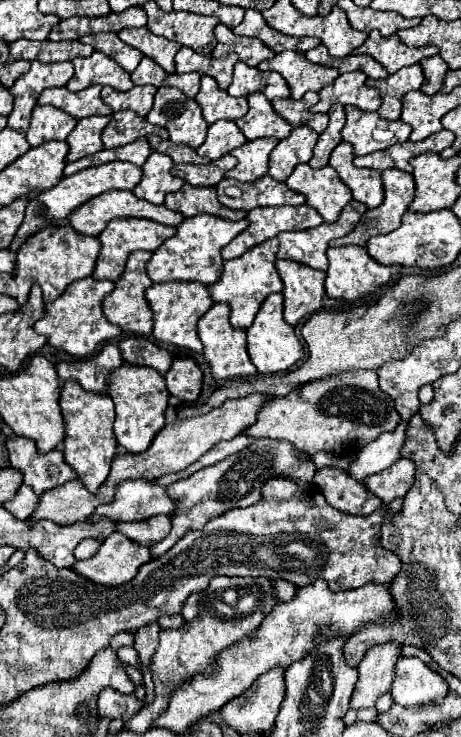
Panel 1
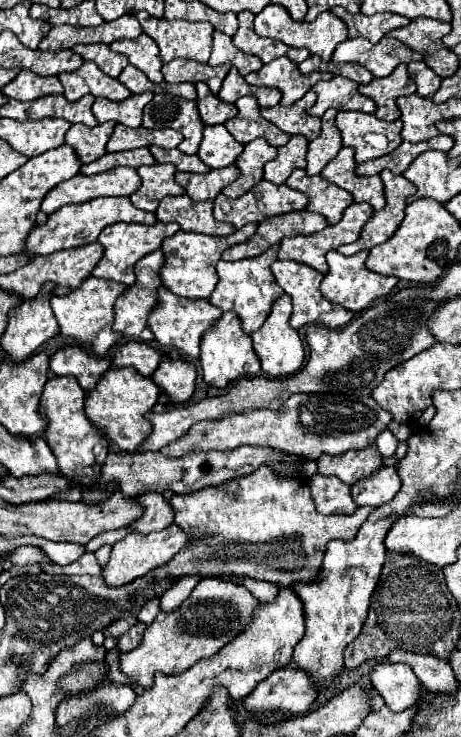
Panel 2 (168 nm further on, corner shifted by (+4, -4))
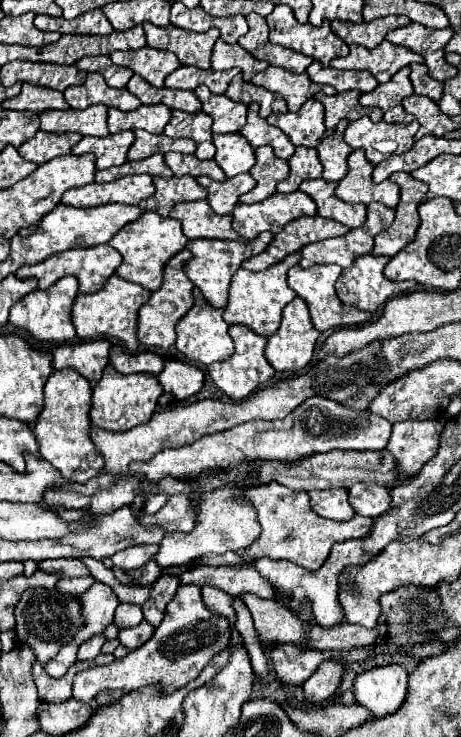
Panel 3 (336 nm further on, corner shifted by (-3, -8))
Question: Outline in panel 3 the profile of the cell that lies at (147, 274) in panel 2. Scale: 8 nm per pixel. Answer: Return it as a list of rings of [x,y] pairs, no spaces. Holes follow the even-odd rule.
[[[185,248],[179,254],[175,254],[163,272],[163,286],[151,294],[151,300],[147,304],[141,306],[139,310],[139,328],[137,328],[137,336],[141,344],[147,346],[157,346],[157,348],[169,348],[175,344],[177,334],[175,334],[175,326],[177,322],[191,310],[193,306],[193,284],[185,274],[185,262],[191,260],[191,252]]]

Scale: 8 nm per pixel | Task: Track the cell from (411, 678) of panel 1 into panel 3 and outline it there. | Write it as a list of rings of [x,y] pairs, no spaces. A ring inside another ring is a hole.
[[[399,664],[371,668],[355,678],[353,694],[357,704],[371,710],[373,716],[387,716],[405,700],[407,670]]]

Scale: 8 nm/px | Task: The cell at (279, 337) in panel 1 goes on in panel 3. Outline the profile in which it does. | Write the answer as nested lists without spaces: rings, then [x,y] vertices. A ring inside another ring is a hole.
[[[295,298],[283,310],[279,330],[267,338],[265,356],[277,372],[301,370],[311,362],[319,332],[311,324],[309,308],[303,298]]]

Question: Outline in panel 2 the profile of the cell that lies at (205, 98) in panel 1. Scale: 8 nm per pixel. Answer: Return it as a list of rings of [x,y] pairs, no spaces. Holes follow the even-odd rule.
[[[198,82],[196,84],[196,92],[198,92],[198,98],[196,98],[196,104],[198,104],[198,112],[200,112],[200,118],[204,124],[224,124],[226,120],[234,118],[236,116],[236,108],[234,104],[228,104],[228,102],[222,102],[218,96],[214,96],[208,88],[208,84],[204,82]]]

